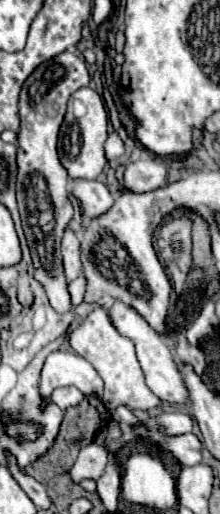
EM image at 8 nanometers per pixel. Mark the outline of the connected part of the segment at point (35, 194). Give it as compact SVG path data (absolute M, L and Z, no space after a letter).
M64 51L50 61L36 67L36 71L26 79L20 93L20 131L18 131L18 209L22 217L22 227L26 233L26 241L30 247L30 255L34 261L34 279L44 287L50 305L58 313L72 311L72 301L68 293L68 283L64 277L60 241L64 235L64 227L70 223L74 215L74 207L68 193L68 173L64 171L56 143L58 129L66 113L68 97L86 87L90 81L86 61L72 51Z

